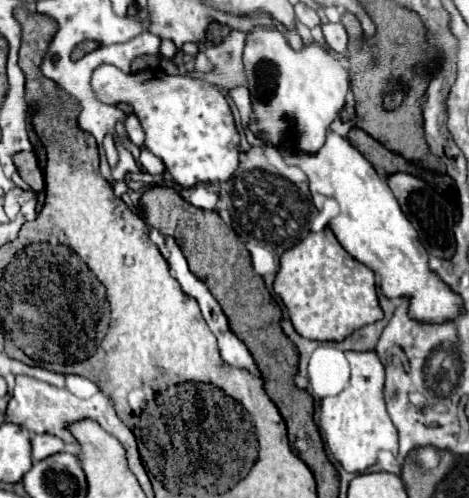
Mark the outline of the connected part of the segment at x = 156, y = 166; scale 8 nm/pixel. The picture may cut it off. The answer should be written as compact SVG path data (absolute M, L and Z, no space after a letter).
M142 148L142 154L140 154L138 162L140 162L140 166L144 168L144 172L148 172L148 174L162 174L162 172L164 172L162 160L158 160L158 158L156 158L152 152L148 152L146 148Z

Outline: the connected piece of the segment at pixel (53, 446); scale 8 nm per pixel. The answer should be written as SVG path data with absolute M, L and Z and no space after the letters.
M50 434L32 436L32 458L34 460L44 460L46 456L52 456L64 450L66 450L66 444L56 436L50 436Z

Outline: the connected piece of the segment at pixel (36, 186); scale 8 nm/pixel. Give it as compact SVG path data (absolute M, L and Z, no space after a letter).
M24 152L22 156L14 158L14 166L20 174L20 178L38 194L44 188L44 178L42 178L42 170L38 166L38 158L34 156L34 152Z

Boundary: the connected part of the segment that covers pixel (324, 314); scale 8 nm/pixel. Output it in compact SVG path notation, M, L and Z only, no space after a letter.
M330 228L308 234L300 244L280 256L280 270L276 272L272 288L288 308L294 330L308 340L342 342L354 330L382 318L374 272L354 260Z

